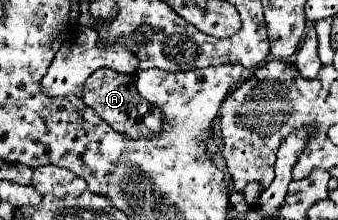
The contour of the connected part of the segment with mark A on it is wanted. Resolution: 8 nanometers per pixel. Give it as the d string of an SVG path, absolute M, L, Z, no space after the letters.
M99 70L93 72L87 82L85 82L85 90L83 90L83 100L117 132L125 134L131 140L137 138L145 138L145 136L157 136L161 132L163 120L161 120L161 112L159 108L147 104L145 100L139 100L139 94L135 90L135 82L133 76L125 76L113 70Z

